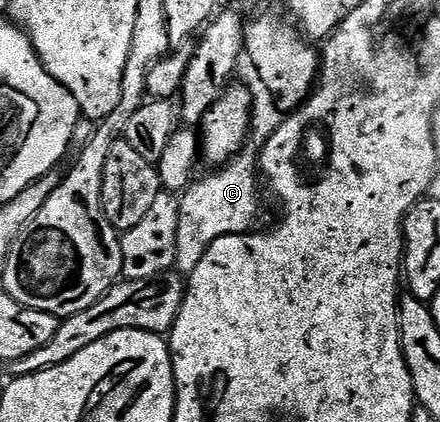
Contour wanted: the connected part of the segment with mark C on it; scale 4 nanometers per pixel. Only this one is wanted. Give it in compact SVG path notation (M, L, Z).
M245 147L232 161L211 173L203 180L196 179L180 197L175 266L185 274L193 272L215 240L227 235L248 233L254 227L252 224L259 210L259 154L254 147Z

